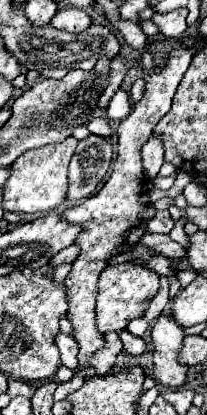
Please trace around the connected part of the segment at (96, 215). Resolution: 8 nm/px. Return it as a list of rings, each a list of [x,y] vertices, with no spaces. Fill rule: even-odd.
[[[175,48],[169,52],[165,64],[161,68],[155,70],[155,74],[145,76],[145,96],[141,102],[137,102],[131,110],[131,114],[121,122],[117,136],[119,136],[119,146],[117,146],[117,160],[113,164],[113,172],[109,176],[109,180],[103,184],[103,188],[95,194],[89,196],[87,200],[81,200],[79,204],[65,208],[61,212],[61,216],[69,222],[69,224],[79,224],[83,228],[83,232],[79,234],[79,238],[75,238],[75,244],[79,246],[79,256],[73,262],[73,268],[69,272],[69,276],[63,280],[65,288],[67,288],[67,302],[69,302],[69,310],[67,316],[73,324],[73,338],[77,340],[79,346],[79,354],[77,354],[77,362],[79,362],[79,370],[89,370],[89,362],[95,356],[97,350],[105,348],[105,336],[103,332],[99,332],[99,328],[95,328],[95,296],[97,296],[97,284],[99,284],[99,272],[109,264],[111,256],[119,254],[119,248],[125,246],[125,234],[127,230],[141,226],[143,220],[139,220],[139,212],[141,208],[145,208],[147,204],[141,202],[143,198],[143,182],[145,182],[145,170],[143,170],[143,160],[141,160],[141,148],[147,142],[147,138],[153,134],[153,128],[157,126],[157,122],[169,112],[171,108],[171,100],[175,96],[175,90],[183,78],[183,74],[189,68],[191,62],[191,52],[185,48]]]

